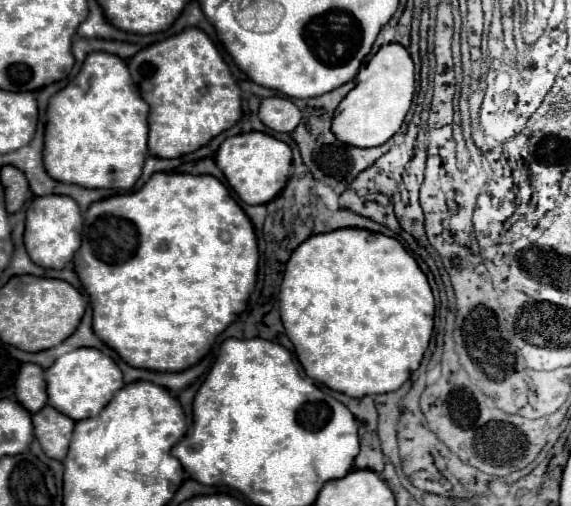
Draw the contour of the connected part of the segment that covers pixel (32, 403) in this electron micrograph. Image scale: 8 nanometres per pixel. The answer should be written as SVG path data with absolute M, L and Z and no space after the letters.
M25 363L17 375L17 403L21 403L31 415L47 405L43 369L35 363Z

